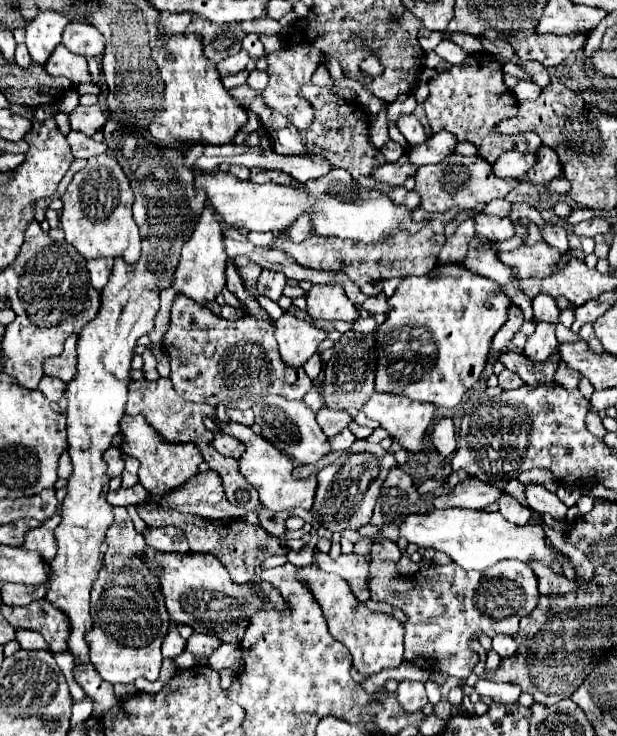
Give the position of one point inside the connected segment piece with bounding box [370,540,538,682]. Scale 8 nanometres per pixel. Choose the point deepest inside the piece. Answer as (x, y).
(443, 610)

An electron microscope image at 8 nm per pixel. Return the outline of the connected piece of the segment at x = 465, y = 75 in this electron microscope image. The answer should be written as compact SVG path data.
M470 58L468 62L454 64L446 74L434 76L428 82L430 96L424 102L432 134L440 130L452 132L460 142L472 142L482 158L493 164L504 152L516 150L522 153L534 153L542 141L534 132L525 132L508 136L496 132L498 122L516 116L518 102L508 86L504 84L504 62L490 58Z

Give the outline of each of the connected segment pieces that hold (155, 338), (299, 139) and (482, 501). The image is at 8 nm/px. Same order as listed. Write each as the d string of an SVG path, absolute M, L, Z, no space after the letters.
M206 206L200 214L200 220L198 220L190 240L182 246L182 256L180 256L180 264L174 274L172 288L168 288L164 294L160 294L160 312L156 314L156 326L148 334L152 344L162 342L162 336L168 330L172 300L178 292L194 298L198 304L202 304L204 300L214 300L214 296L222 292L222 288L226 284L226 262L228 262L228 254L226 254L224 242L222 242L222 222L218 220L216 212L210 206Z
M320 92L320 96L312 96L312 108L314 108L314 120L306 130L298 130L294 126L282 130L268 128L268 136L274 140L272 150L282 156L304 156L304 154L316 154L328 160L334 168L344 168L352 174L352 178L358 180L358 184L364 184L364 188L378 188L380 192L394 190L392 200L398 204L404 204L408 208L416 208L418 194L414 190L406 190L404 186L388 186L384 182L372 180L372 170L386 164L386 158L380 150L376 150L370 144L370 114L360 108L346 102L346 98L334 94L334 92Z
M468 478L464 482L458 482L452 488L452 494L440 494L432 500L434 508L438 510L446 510L446 508L454 508L454 506L464 506L464 508L474 508L474 510L482 510L488 504L492 504L496 500L496 496L500 496L502 490L480 482L478 478Z

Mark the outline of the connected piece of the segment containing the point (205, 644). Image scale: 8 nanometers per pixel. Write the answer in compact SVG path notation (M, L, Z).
M194 632L188 640L186 640L186 650L190 650L194 656L204 656L210 658L212 652L220 646L222 642L216 636L208 636L208 634L198 634Z

